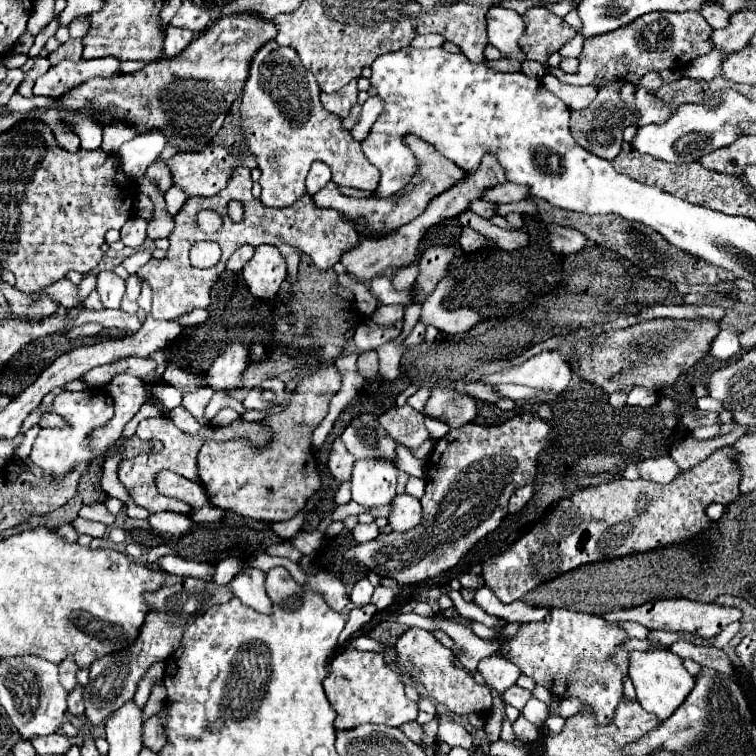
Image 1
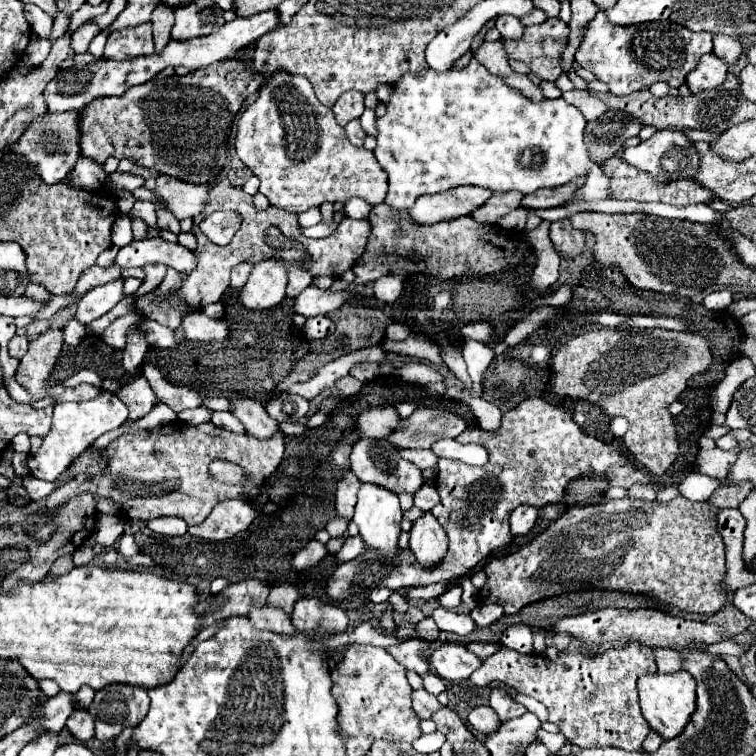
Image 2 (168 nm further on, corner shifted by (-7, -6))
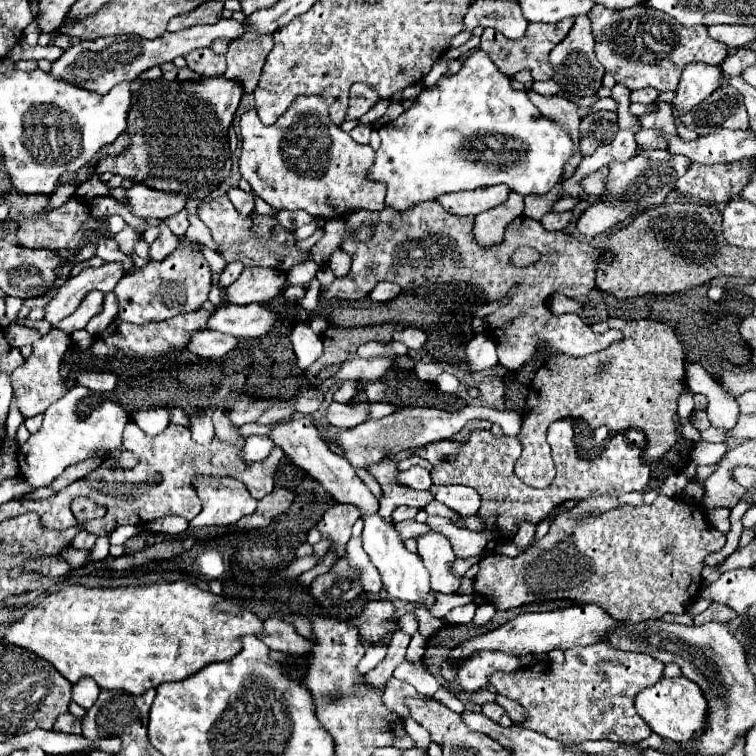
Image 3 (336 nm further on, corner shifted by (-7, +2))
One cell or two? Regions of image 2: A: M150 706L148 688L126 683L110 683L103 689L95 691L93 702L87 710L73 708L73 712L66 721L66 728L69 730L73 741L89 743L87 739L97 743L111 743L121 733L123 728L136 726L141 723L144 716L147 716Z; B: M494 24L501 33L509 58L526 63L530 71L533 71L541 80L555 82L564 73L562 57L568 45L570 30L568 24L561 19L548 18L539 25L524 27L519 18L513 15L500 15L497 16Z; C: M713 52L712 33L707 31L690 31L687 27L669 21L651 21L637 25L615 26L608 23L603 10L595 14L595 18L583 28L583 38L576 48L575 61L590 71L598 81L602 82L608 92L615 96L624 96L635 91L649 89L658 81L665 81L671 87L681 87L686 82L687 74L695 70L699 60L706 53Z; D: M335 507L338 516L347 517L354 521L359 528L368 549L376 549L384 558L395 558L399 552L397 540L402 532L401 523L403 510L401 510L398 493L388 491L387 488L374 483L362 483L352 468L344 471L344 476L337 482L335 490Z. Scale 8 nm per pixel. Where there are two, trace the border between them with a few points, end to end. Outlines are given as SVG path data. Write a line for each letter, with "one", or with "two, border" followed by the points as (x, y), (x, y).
A: two, border (87, 710), (93, 720), (94, 738)
B: two, border (524, 27), (520, 37), (504, 40)
C: one
D: two, border (362, 483), (355, 496), (352, 519)

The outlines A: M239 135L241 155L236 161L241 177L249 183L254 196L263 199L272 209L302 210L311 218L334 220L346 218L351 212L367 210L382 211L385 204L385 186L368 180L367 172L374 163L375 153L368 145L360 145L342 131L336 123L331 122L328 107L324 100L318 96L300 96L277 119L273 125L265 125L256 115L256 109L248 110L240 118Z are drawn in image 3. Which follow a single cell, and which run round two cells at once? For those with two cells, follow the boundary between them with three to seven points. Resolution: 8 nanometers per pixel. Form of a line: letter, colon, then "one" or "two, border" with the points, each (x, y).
A: one

